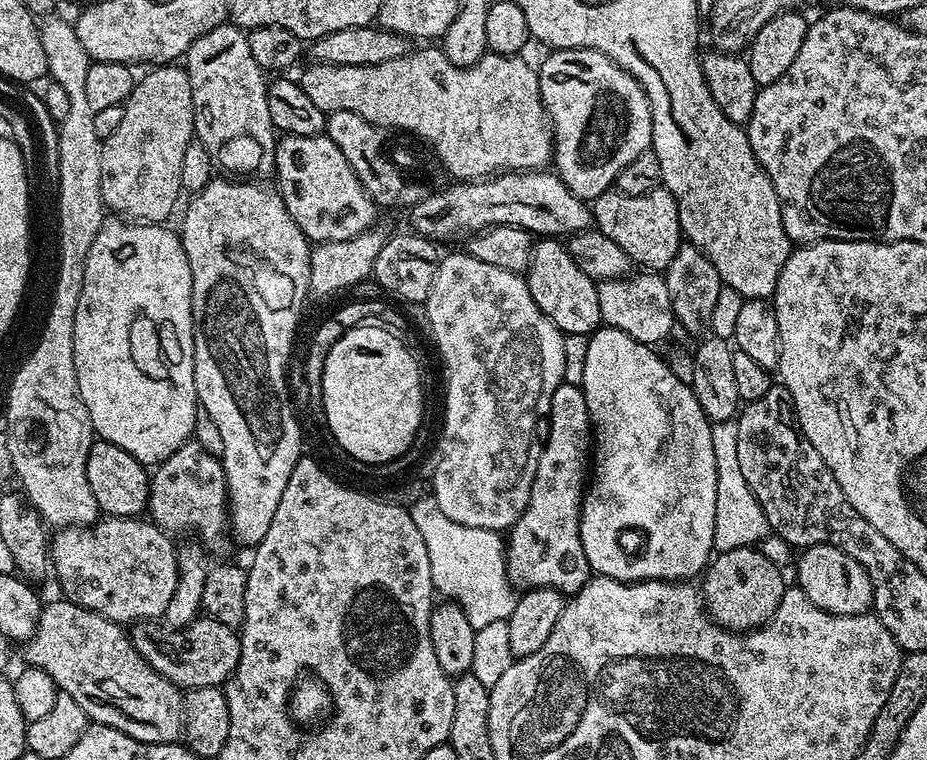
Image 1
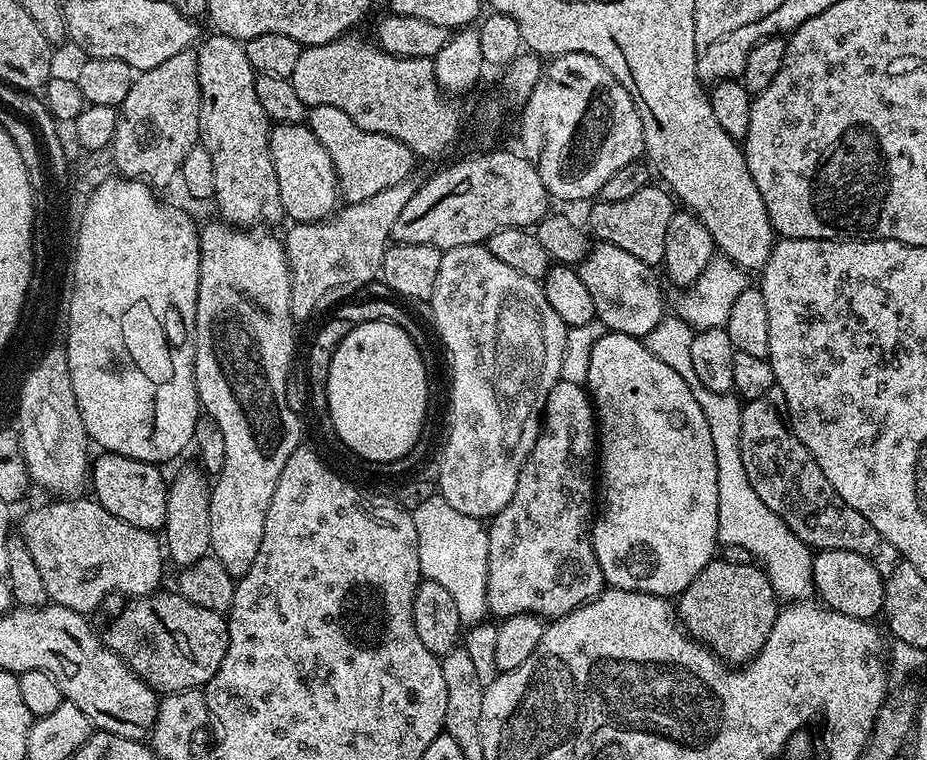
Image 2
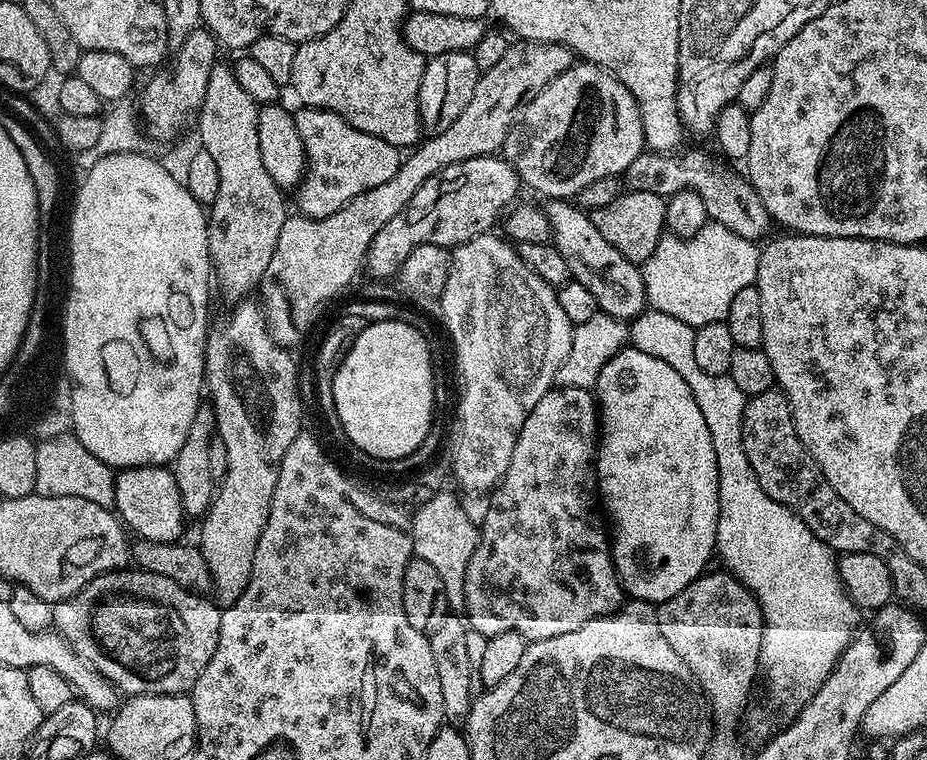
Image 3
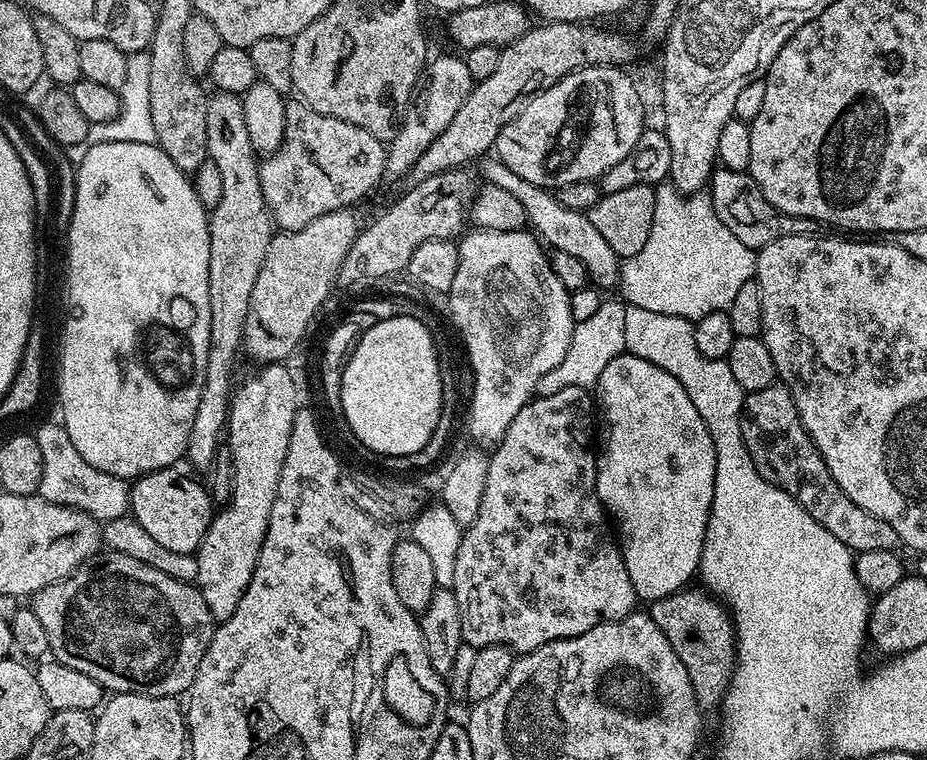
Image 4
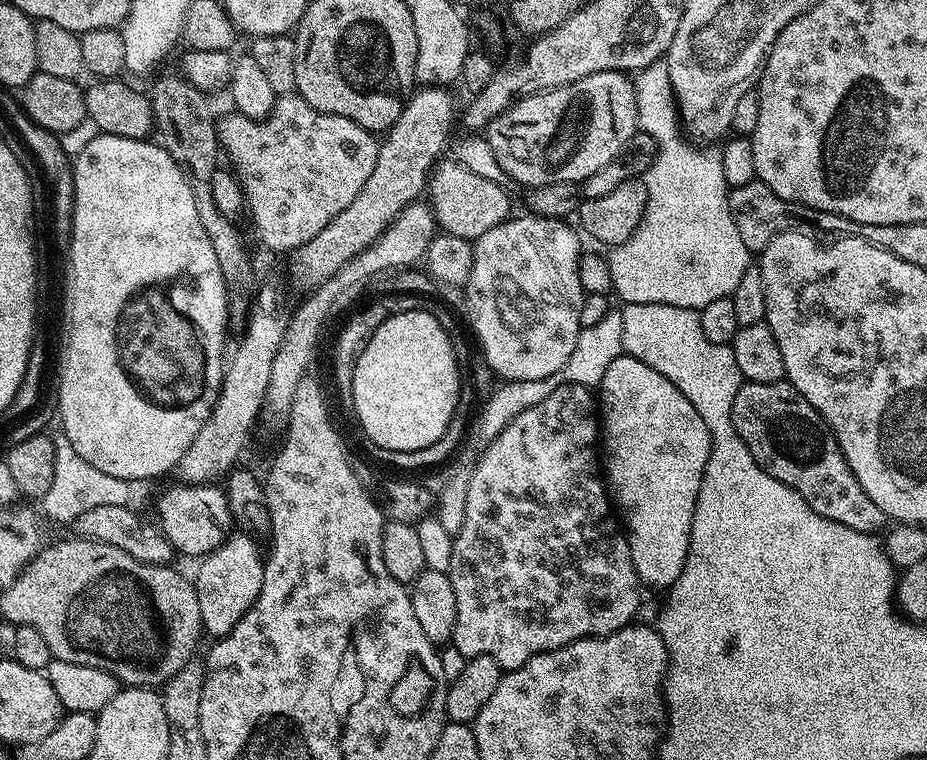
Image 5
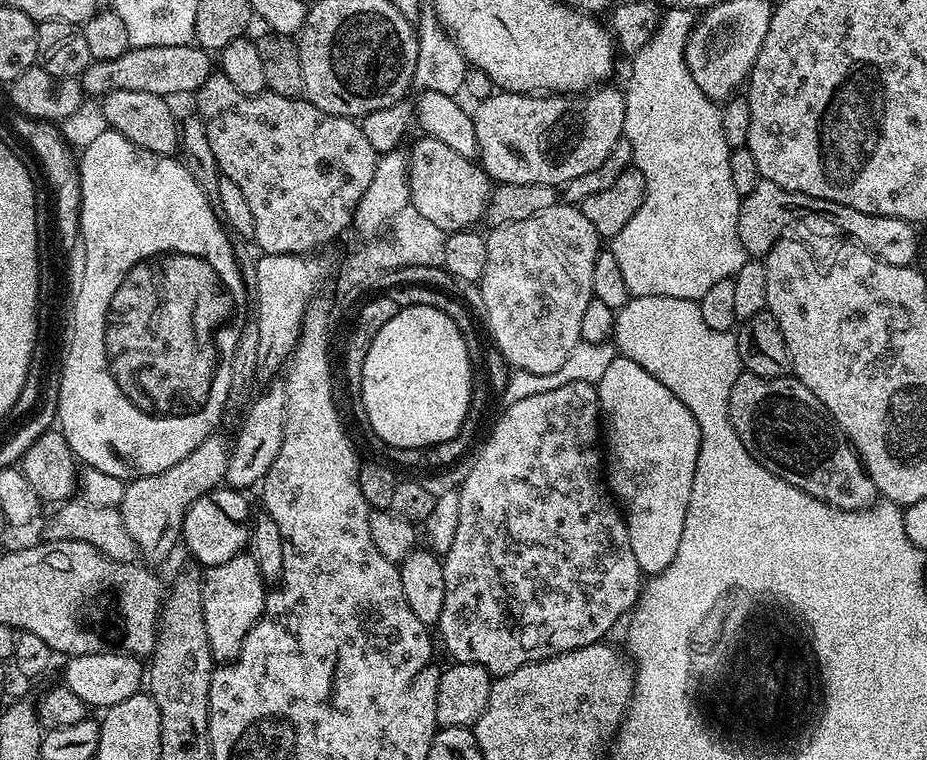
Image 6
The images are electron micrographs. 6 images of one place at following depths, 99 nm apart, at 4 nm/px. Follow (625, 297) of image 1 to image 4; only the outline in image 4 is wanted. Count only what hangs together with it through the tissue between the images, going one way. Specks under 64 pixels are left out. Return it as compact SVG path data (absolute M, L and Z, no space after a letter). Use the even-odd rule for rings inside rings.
M499 158L488 159L479 165L481 166L479 175L481 177L484 175L483 179L487 183L502 186L502 190L507 190L514 198L518 198L518 202L522 202L522 210L526 210L531 231L549 249L578 258L578 262L586 266L588 279L595 287L607 290L615 289L619 285L621 257L616 256L614 250L610 250L610 245L602 239L602 234L598 234L597 228L591 224L587 214L562 206L562 202L558 202L556 195L549 189L534 186L534 182L526 182L526 178L518 178L518 174L514 174L514 170L510 170L510 166L503 164Z

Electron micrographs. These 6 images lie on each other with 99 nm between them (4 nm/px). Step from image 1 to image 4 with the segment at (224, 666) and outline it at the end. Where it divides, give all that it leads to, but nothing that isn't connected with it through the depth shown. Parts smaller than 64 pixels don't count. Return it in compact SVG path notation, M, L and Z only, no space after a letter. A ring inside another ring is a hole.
M111 550L89 560L64 580L59 580L43 588L31 597L30 606L34 610L34 614L38 614L38 618L41 619L42 627L46 630L46 638L50 638L50 652L54 659L74 670L82 670L82 674L90 674L90 678L97 680L104 689L112 694L129 692L130 694L146 694L147 696L179 697L181 694L187 693L194 682L194 674L198 674L202 654L206 654L214 631L210 606L206 606L206 598L202 598L200 589L196 587L195 583L170 578L170 574L162 574L162 570L154 570L154 566L146 566L146 562L138 562L138 558L130 558L126 554Z

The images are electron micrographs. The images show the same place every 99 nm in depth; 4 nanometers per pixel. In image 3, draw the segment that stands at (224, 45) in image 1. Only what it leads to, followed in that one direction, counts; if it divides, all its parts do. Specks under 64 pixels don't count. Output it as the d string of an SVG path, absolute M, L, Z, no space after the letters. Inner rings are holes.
M218 62L210 70L210 82L206 82L206 98L202 102L198 113L198 124L200 120L200 140L202 143L202 151L210 154L214 158L214 163L218 165L218 198L214 198L214 202L210 206L210 215L208 216L208 259L210 261L211 271L214 273L214 280L220 283L220 288L228 296L240 296L236 298L244 298L248 290L255 286L260 279L268 276L268 267L270 266L270 258L274 258L274 246L278 246L278 234L282 234L282 226L288 220L290 209L284 205L285 193L276 185L274 178L270 178L270 174L266 171L266 166L262 163L262 153L258 150L258 114L260 108L254 98L250 98L250 94L246 94L246 90L242 90L242 86L238 86L238 78L235 71L231 67L228 68L224 62Z

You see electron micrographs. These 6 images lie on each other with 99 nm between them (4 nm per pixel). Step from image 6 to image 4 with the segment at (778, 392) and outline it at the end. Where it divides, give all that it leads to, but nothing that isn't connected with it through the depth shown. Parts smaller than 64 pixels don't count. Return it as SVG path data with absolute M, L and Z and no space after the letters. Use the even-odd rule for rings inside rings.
M777 382L766 390L747 393L740 411L740 425L746 450L750 450L757 474L793 496L808 511L810 518L826 526L826 530L830 530L838 542L856 554L895 549L900 544L898 534L894 534L894 526L859 508L842 490L842 486L834 482L822 454L802 426L792 396L783 384Z

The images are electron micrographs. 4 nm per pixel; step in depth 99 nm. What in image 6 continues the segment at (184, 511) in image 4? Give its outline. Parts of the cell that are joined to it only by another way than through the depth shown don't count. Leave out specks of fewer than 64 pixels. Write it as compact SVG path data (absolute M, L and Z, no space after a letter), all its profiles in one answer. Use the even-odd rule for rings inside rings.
M227 486L215 488L207 496L199 496L184 516L182 544L192 551L205 569L218 566L222 561L241 555L250 544L250 512L244 494L234 494Z

